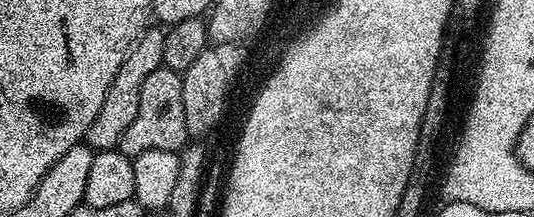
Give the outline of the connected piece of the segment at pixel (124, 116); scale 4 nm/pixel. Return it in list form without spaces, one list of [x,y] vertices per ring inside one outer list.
[[[149,28],[132,46],[131,52],[122,60],[122,68],[118,68],[118,76],[114,76],[114,84],[110,84],[110,92],[106,92],[106,100],[102,100],[102,109],[98,116],[94,116],[94,124],[84,133],[84,142],[91,146],[93,151],[114,150],[119,147],[122,136],[130,124],[134,124],[134,116],[138,116],[138,100],[142,92],[142,84],[146,76],[164,65],[162,60],[162,44],[165,31]]]

